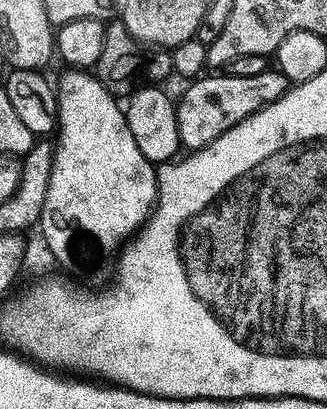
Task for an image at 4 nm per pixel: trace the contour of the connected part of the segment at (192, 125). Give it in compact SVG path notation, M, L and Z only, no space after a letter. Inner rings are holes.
M269 71L262 75L233 77L231 75L205 75L189 84L184 98L179 98L176 114L180 144L185 150L195 151L212 145L222 135L238 127L268 105L282 100L288 93L290 82L281 71Z

